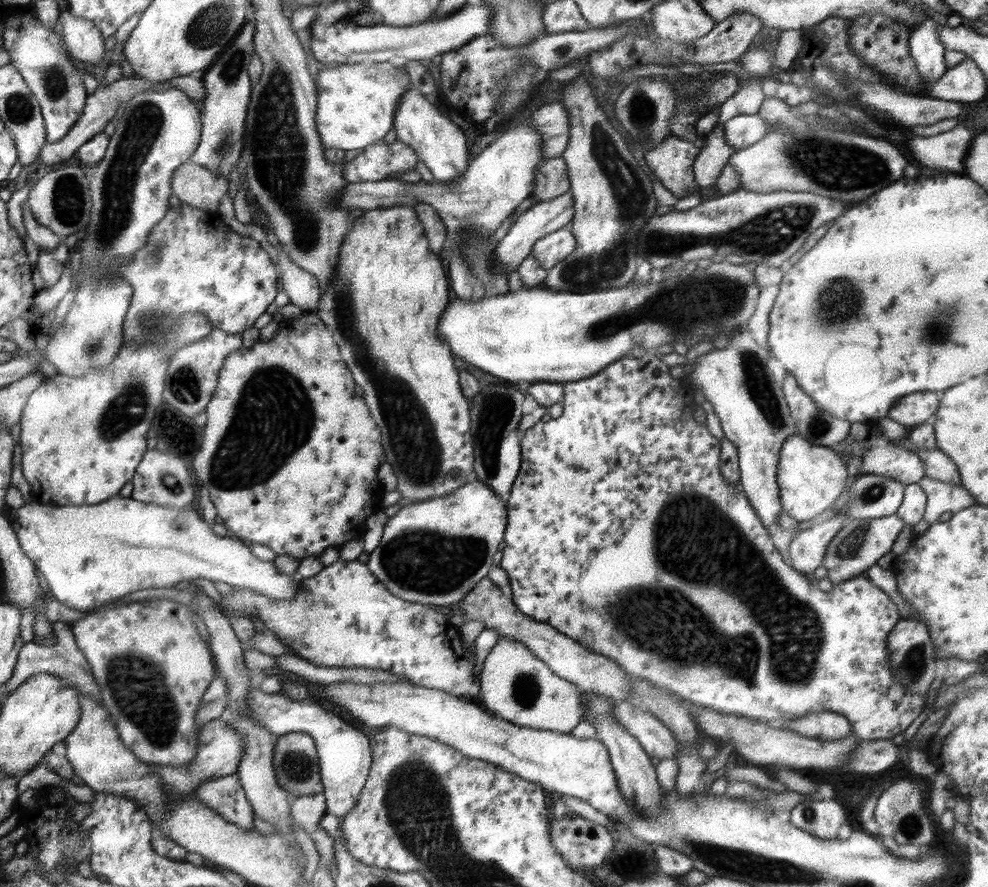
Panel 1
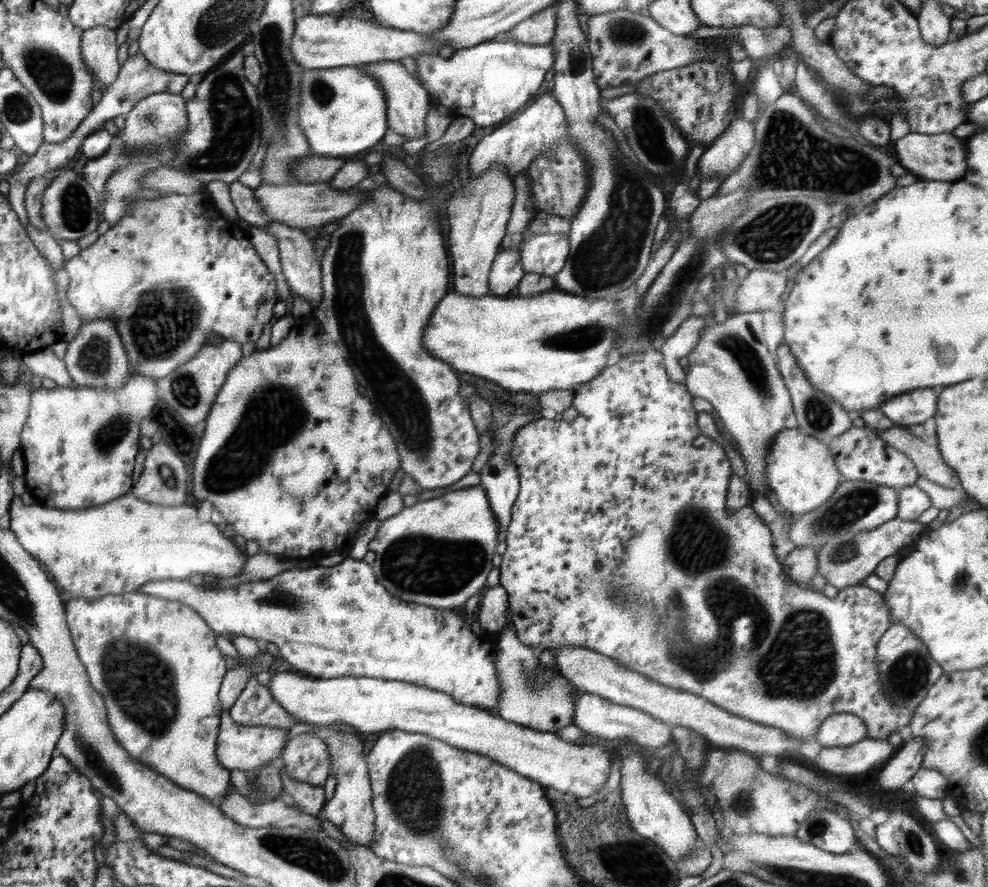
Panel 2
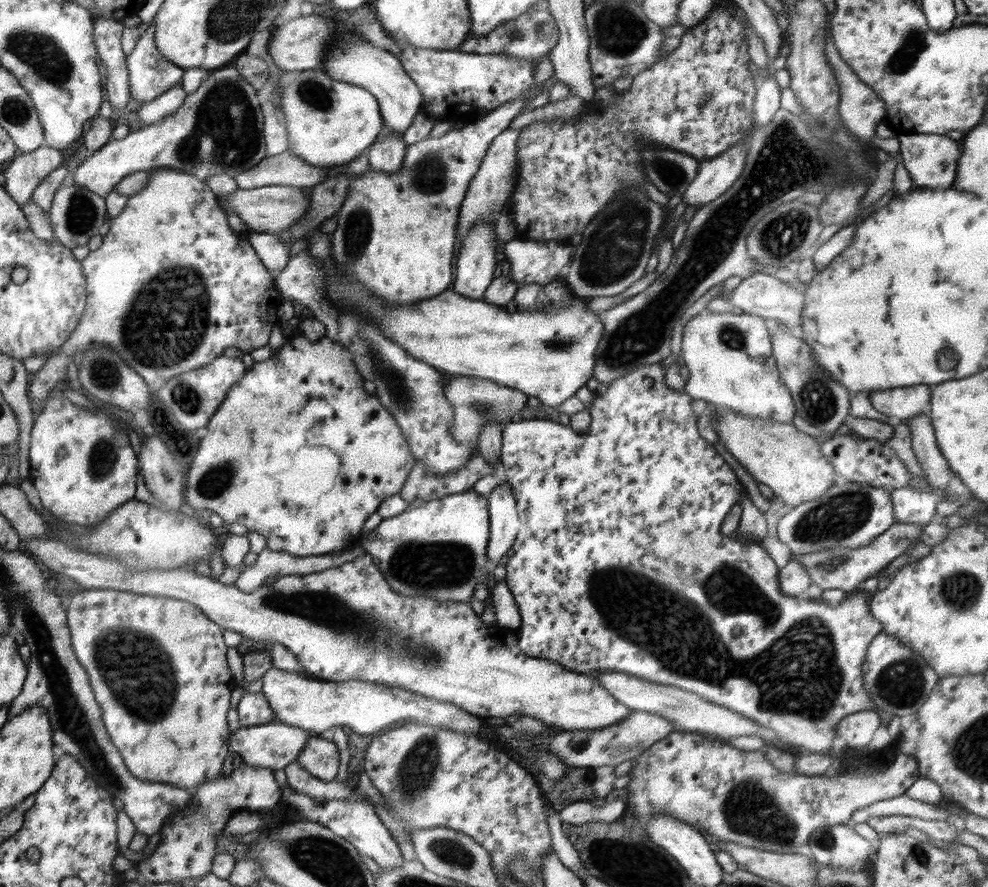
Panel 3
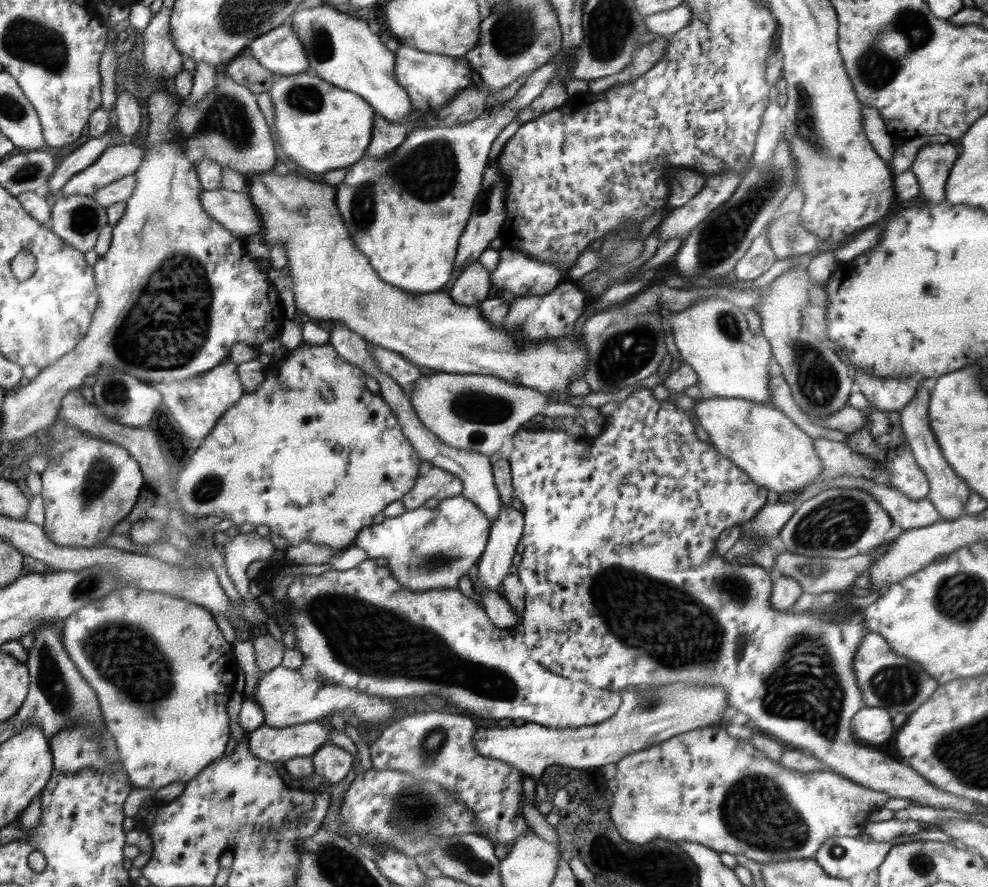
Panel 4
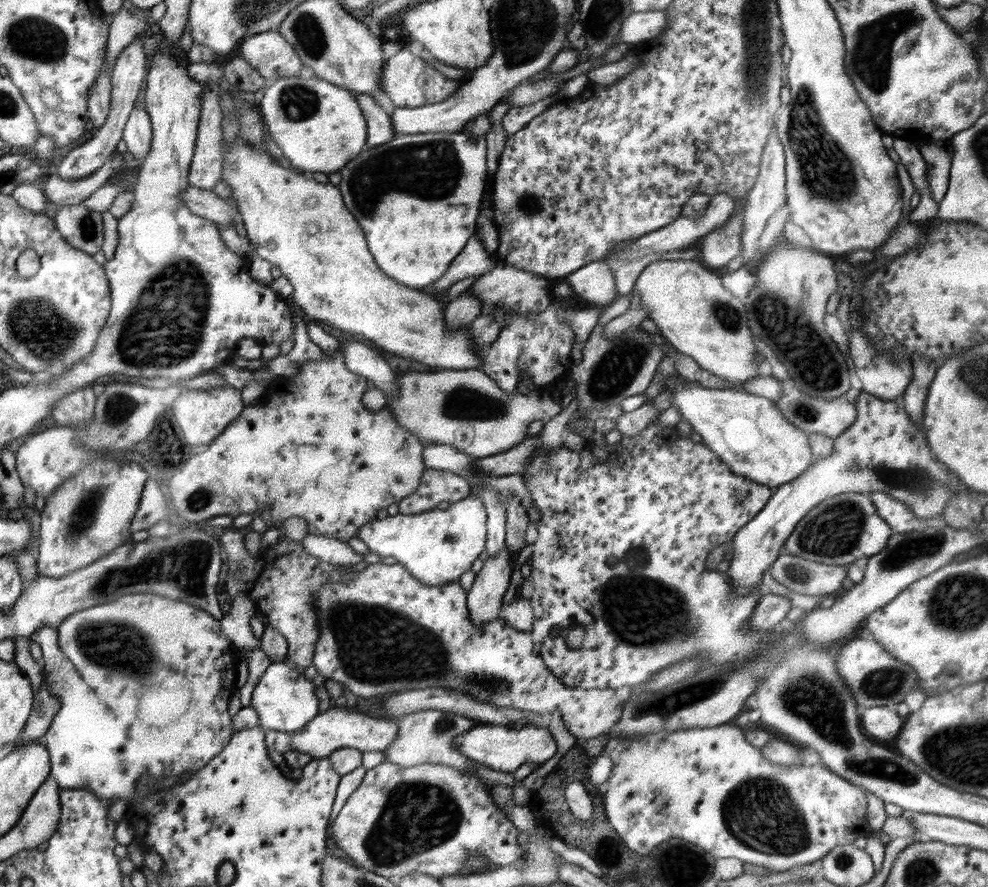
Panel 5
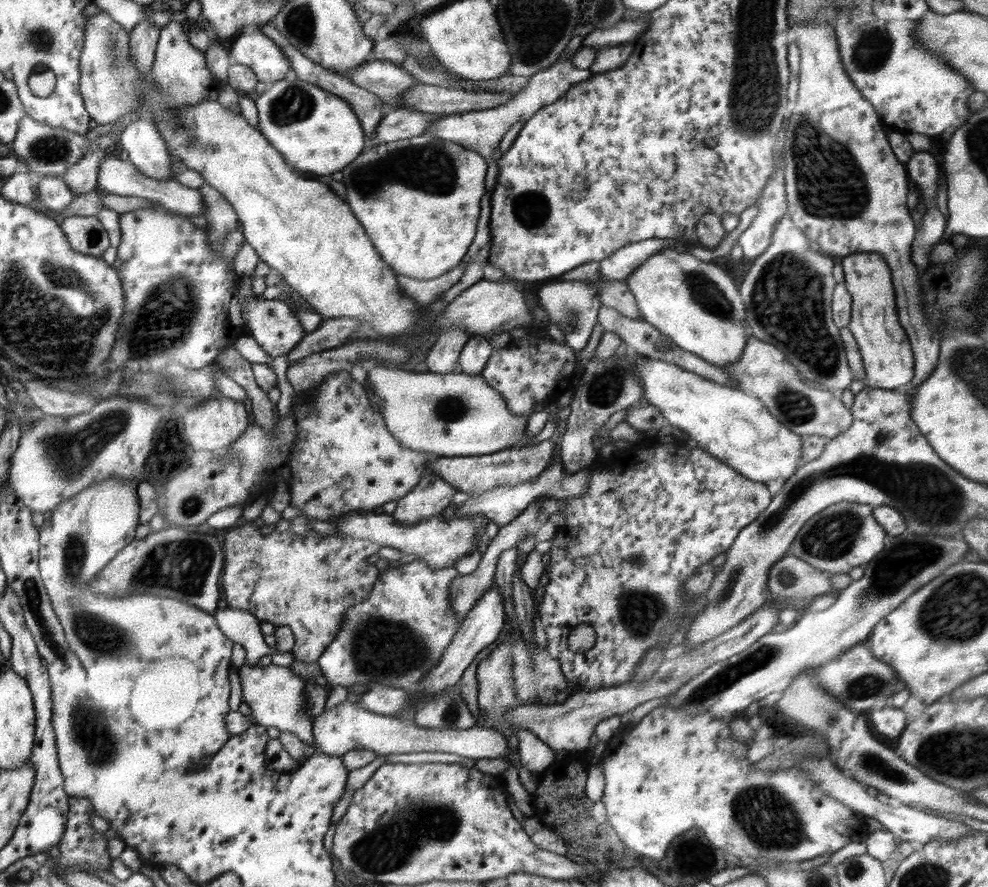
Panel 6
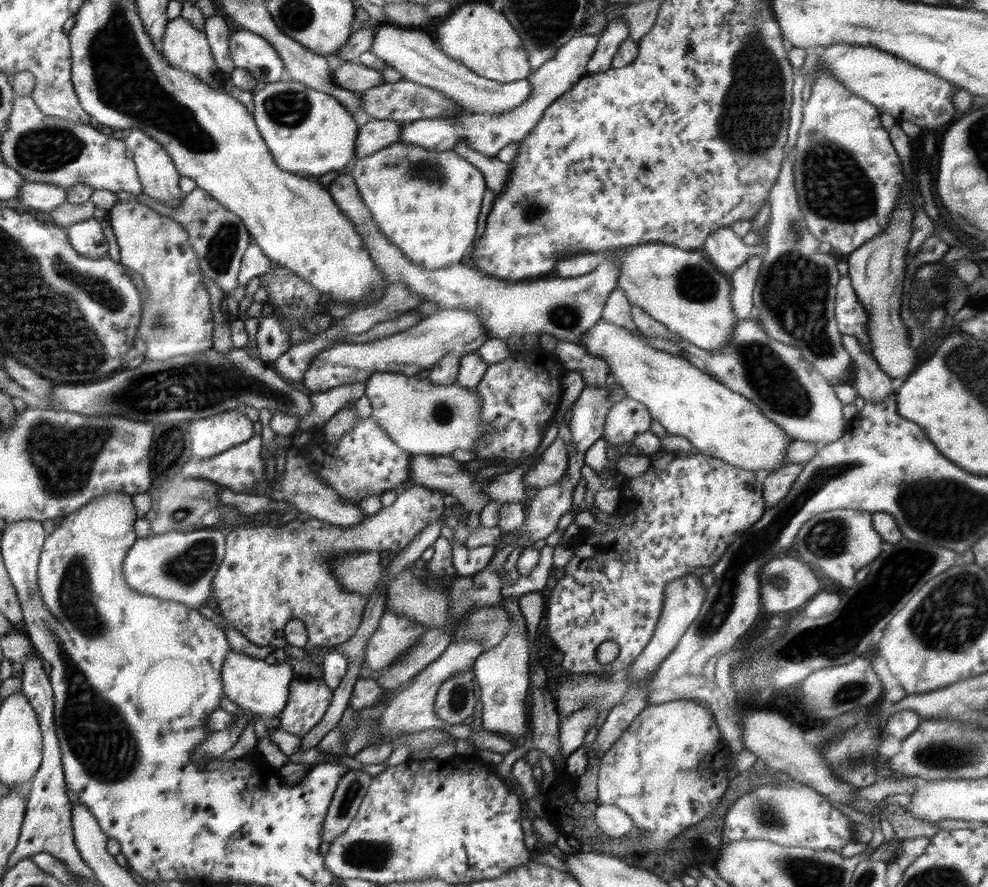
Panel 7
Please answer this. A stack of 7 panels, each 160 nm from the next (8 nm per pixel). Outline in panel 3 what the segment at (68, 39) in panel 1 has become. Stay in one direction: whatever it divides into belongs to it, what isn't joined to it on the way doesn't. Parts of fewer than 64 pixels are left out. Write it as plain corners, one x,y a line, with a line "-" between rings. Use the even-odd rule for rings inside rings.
100,19
93,24
93,39
98,56
106,66
106,96
113,109
124,112
130,102
129,72
121,45
123,24
114,19

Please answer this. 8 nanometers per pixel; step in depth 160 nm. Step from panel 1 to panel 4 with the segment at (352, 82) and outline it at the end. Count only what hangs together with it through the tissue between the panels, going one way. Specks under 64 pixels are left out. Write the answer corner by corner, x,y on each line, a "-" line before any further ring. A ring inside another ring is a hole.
300,73
298,76
280,76
268,91
274,105
274,124
277,130
280,155
294,167
296,164
314,172
325,174
329,170
344,168
358,162
371,142
375,110
360,95
342,90
322,78

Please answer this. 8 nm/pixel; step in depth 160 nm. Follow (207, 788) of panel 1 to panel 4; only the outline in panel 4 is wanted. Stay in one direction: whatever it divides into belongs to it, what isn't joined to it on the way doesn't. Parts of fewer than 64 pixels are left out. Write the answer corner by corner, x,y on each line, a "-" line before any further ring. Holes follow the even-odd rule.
125,588
113,591
105,598
98,598
84,608
78,608
74,614
67,616
61,623
62,642
70,660
75,664
84,680
95,690
102,711
104,725
113,735
119,750
118,756
125,774
135,788
149,788
157,791
162,786
172,782
188,783
203,768
224,755
226,744
230,740
230,719
226,707
228,700
235,691
236,673
239,666
236,662
232,644
230,644
222,631
218,629
213,614
199,604
184,600
161,592
145,591
140,589

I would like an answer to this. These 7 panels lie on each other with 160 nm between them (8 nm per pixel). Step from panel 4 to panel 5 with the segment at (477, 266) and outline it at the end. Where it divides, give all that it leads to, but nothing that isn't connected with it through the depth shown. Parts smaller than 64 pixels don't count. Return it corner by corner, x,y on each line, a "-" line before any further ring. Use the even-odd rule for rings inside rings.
468,290
461,293
445,307
445,328
459,330
469,324
483,312
483,304

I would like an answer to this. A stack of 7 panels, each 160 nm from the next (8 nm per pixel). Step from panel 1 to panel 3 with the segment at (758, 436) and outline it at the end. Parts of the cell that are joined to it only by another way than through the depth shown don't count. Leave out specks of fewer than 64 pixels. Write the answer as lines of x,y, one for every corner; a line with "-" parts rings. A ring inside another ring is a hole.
703,309
683,328
682,358
689,371
689,378
684,391
693,399
713,404
718,409
732,410
742,418
756,420
774,420
791,423
796,416
796,406
790,391
781,383
777,364
773,356
771,336
765,319
758,315
742,313
733,315
729,312
715,313

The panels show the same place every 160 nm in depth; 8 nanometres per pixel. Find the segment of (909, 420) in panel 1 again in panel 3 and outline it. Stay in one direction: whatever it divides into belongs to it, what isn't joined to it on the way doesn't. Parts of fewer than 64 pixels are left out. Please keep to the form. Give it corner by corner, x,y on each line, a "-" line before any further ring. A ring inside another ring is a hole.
928,385
878,389
868,395
872,407
894,422
904,423
914,416
924,416
931,408
931,390

